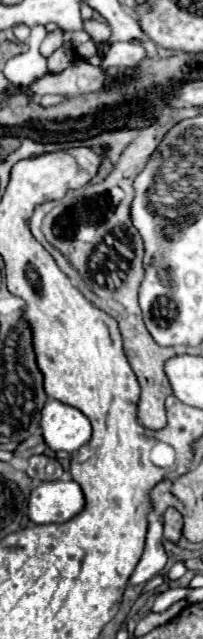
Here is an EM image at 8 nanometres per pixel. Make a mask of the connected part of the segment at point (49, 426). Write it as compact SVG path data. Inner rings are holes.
M50 398L42 408L40 430L50 450L66 450L70 454L86 444L92 434L88 418L78 408L62 404L54 398Z

